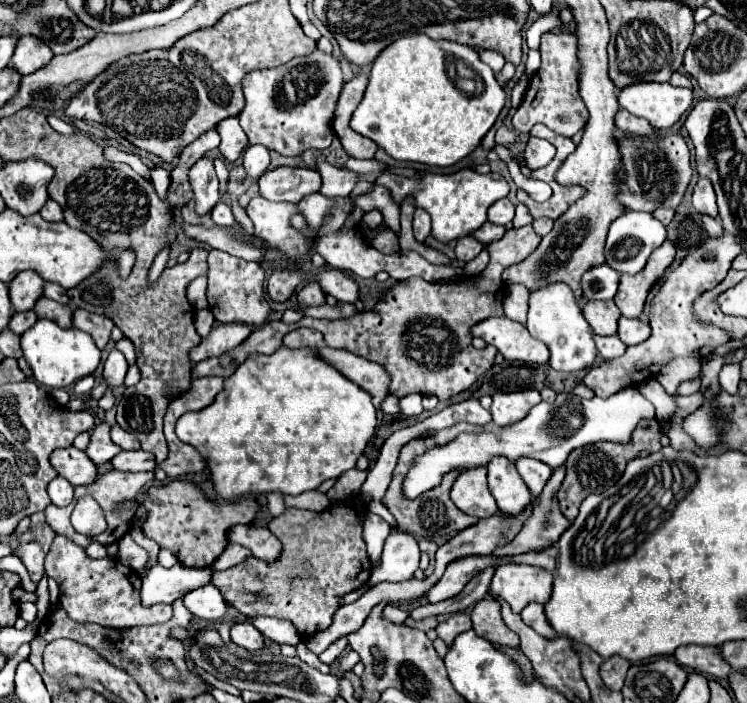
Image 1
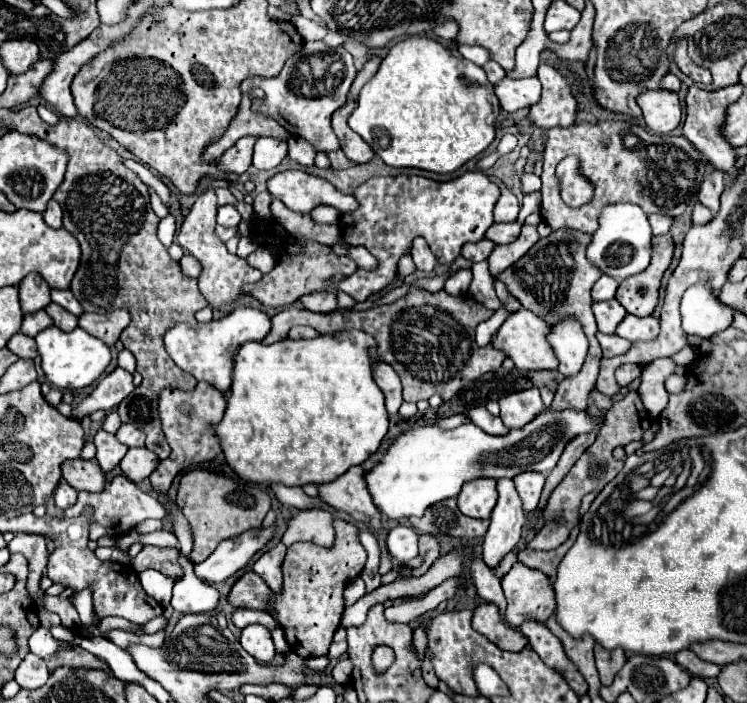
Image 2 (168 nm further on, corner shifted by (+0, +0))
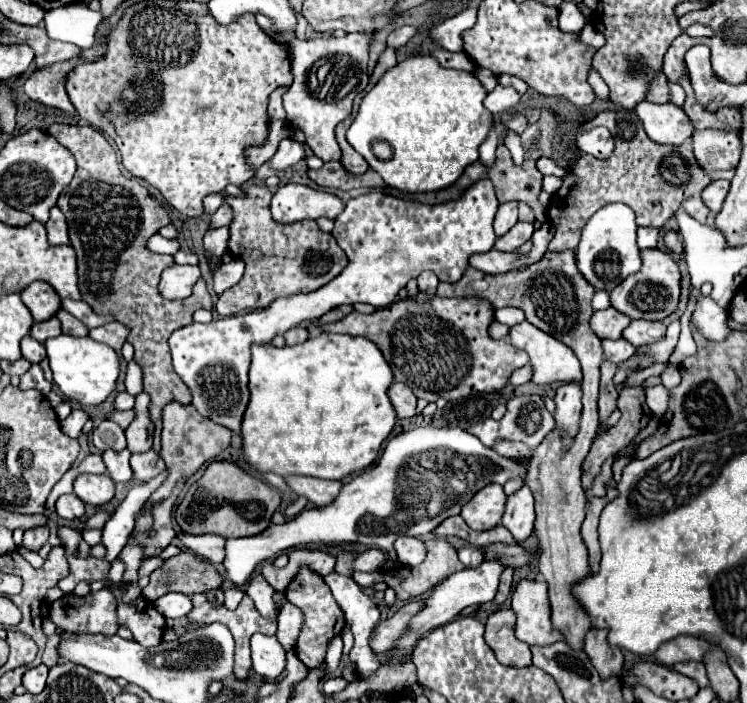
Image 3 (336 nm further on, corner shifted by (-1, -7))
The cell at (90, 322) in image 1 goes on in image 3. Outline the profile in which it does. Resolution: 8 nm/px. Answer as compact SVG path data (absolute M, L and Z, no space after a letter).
M109 322L107 326L99 326L99 328L93 328L89 330L89 336L95 340L95 342L101 342L101 344L107 344L111 346L115 352L121 350L121 346L125 344L127 340L127 326L119 324L119 322Z

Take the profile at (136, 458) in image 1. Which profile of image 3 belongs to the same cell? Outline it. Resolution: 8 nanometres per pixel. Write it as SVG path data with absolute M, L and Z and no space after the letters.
M149 450L149 452L141 452L141 454L133 454L131 468L133 468L135 480L149 482L151 478L155 478L157 474L161 474L165 470L165 462L159 454Z

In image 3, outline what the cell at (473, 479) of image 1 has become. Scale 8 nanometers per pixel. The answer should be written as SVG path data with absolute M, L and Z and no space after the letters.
M487 484L481 488L461 510L463 520L473 530L489 530L501 522L505 506L505 492L499 484Z

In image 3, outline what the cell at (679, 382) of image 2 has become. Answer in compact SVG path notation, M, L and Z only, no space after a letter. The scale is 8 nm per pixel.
M649 386L645 388L645 394L647 394L647 404L651 408L651 412L655 416L663 416L665 410L667 410L667 402L669 402L669 392L665 386Z

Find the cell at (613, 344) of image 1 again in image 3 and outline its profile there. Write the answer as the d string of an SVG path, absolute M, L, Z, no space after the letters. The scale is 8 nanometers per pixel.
M619 338L619 340L603 340L603 350L605 350L607 360L621 364L621 362L629 360L637 348L633 344L629 344L625 338Z

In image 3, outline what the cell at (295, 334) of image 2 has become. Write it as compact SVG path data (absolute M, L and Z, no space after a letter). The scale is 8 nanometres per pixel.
M295 326L295 328L287 330L283 336L285 336L287 344L299 344L299 342L303 342L303 340L307 340L307 338L309 338L309 334L307 334L307 328L305 328L305 326Z

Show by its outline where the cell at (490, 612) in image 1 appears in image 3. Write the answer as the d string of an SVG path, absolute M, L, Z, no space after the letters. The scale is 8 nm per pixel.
M513 610L493 612L485 626L485 642L501 664L525 668L531 666L531 650L515 638L515 620L517 616Z

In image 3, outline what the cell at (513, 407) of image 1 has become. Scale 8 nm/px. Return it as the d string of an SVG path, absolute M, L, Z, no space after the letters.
M517 396L507 402L507 412L499 420L495 440L521 440L537 448L555 428L555 420L547 412L541 396Z

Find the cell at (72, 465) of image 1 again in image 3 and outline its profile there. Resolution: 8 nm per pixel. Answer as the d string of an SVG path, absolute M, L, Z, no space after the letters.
M81 474L75 480L75 494L85 502L93 506L103 506L115 496L115 484L109 476L97 476L97 474Z

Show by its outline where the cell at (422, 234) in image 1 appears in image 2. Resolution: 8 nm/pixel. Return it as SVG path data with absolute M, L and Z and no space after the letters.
M416 237L412 241L412 259L414 259L416 267L422 271L432 271L432 267L436 265L436 257L422 237Z

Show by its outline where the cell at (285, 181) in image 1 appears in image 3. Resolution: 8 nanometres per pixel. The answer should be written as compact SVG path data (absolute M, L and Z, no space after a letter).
M285 184L273 194L271 216L279 224L293 224L305 218L335 218L343 212L343 206L335 194L301 184Z

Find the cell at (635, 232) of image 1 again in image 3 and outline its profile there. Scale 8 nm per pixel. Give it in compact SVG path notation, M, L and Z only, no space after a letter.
M623 204L603 206L583 226L579 246L575 248L575 260L577 260L577 268L579 268L581 276L595 290L611 292L631 272L639 270L641 258L639 258L639 248L635 246L635 234L637 234L635 214L631 214L631 208L623 206Z

